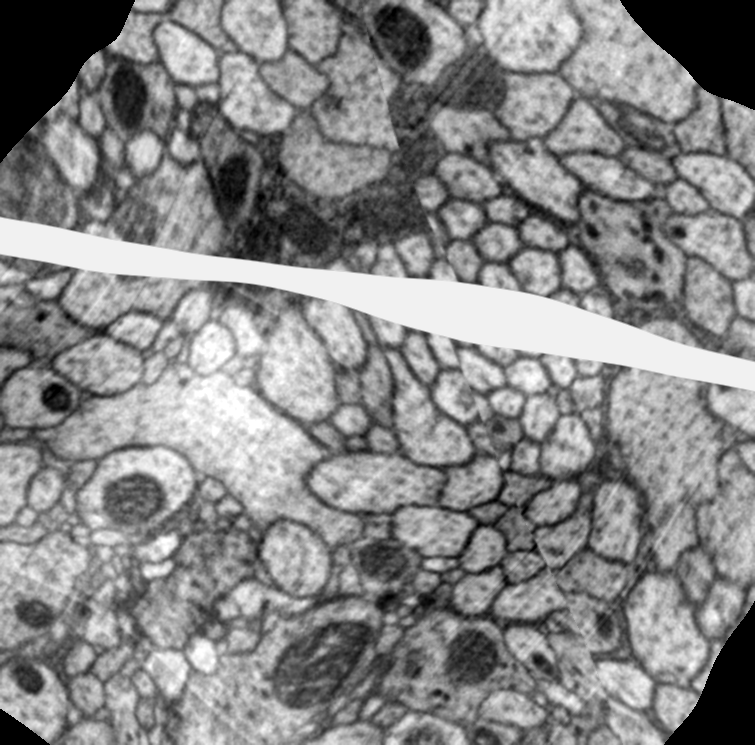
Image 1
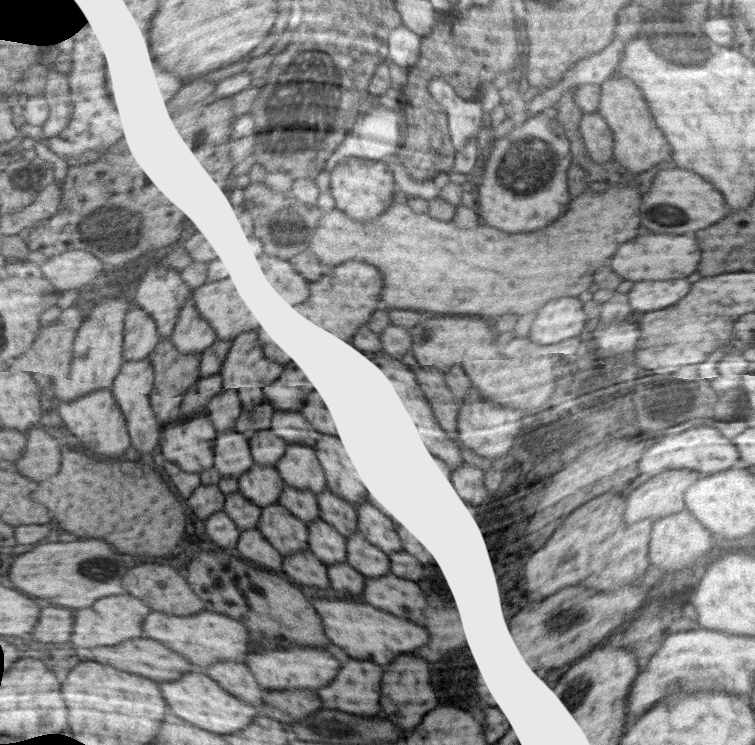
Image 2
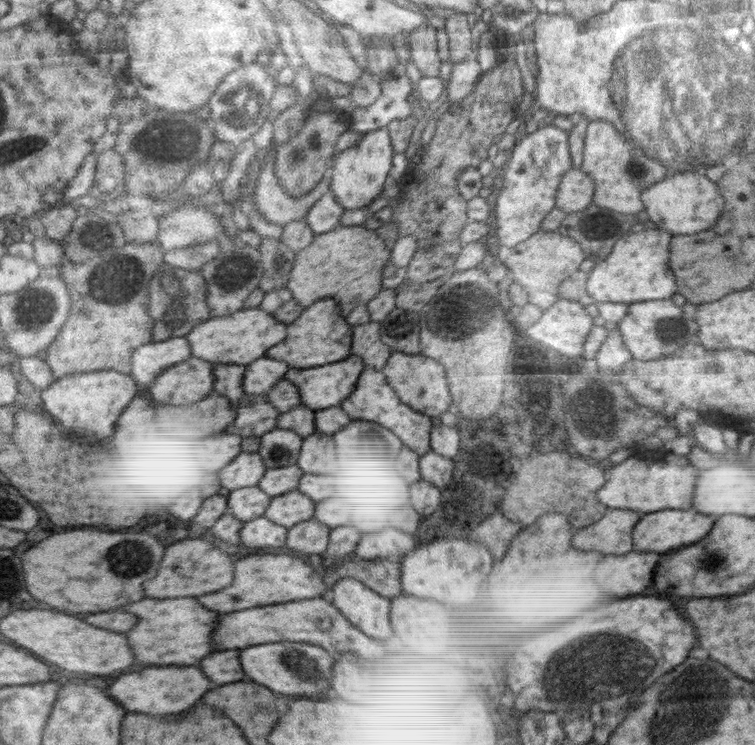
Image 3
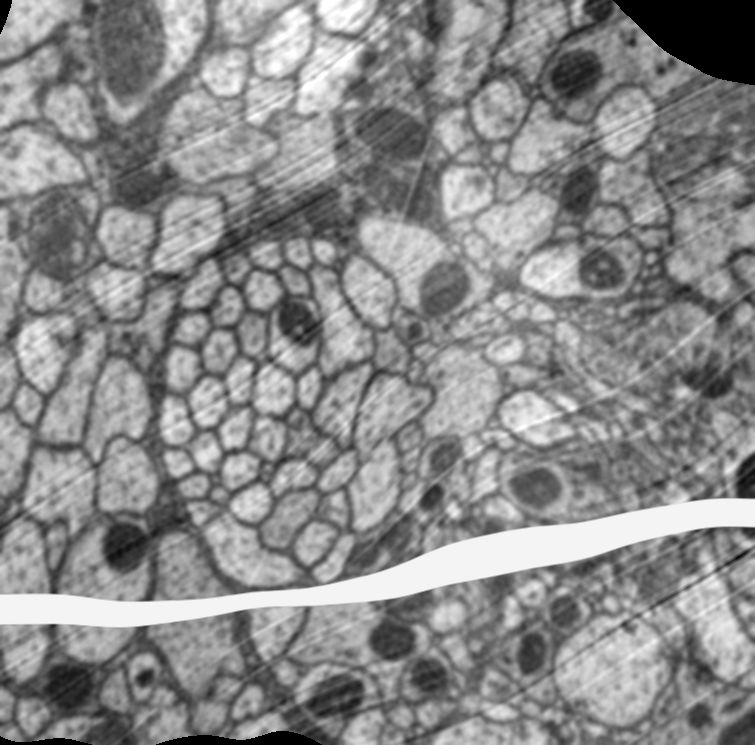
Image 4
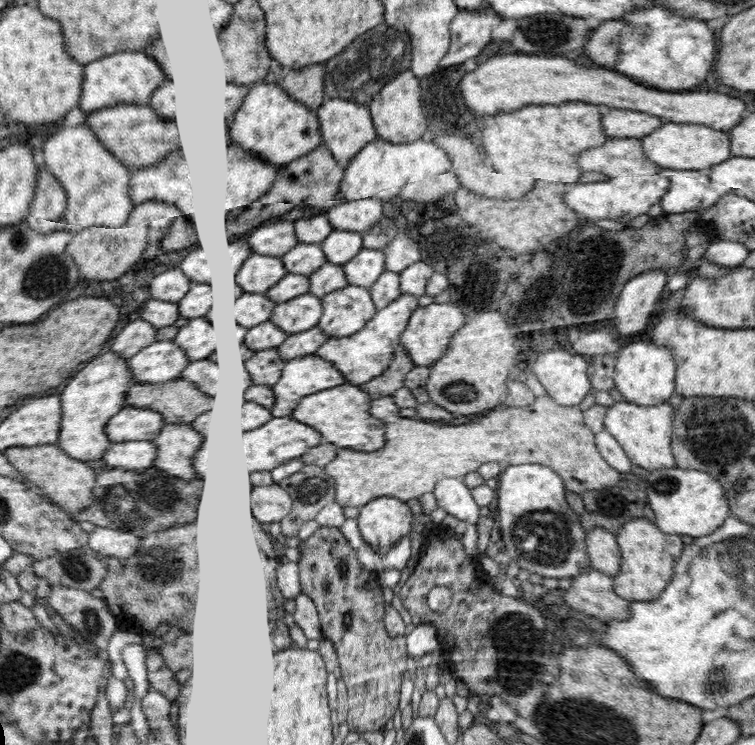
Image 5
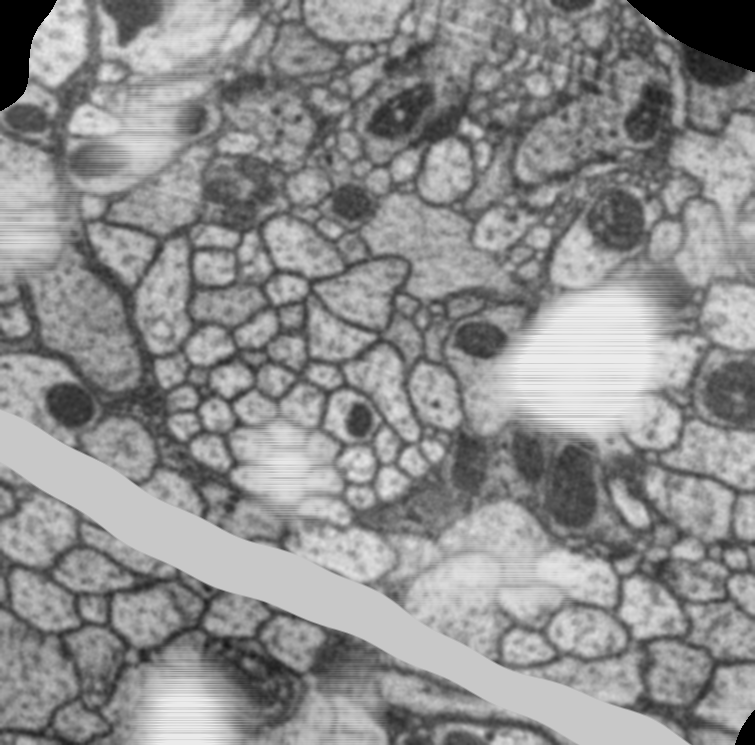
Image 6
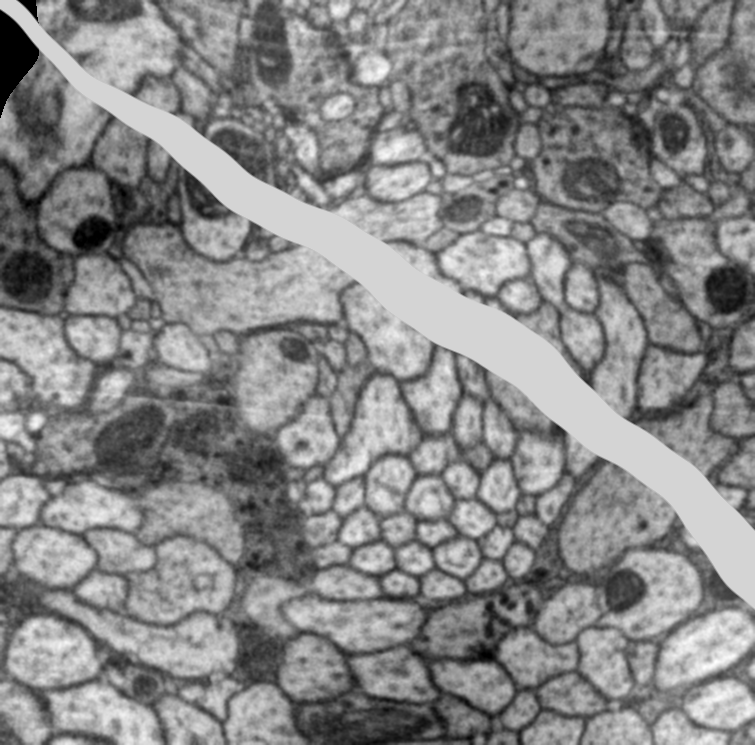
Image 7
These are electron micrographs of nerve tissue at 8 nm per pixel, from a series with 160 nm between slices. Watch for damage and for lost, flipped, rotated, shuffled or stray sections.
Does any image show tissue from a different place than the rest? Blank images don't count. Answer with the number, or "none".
none

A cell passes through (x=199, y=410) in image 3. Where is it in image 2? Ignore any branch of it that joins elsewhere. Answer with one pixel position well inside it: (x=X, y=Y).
(x=173, y=376)

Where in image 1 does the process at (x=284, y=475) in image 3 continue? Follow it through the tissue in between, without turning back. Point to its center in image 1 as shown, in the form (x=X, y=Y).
(x=525, y=373)

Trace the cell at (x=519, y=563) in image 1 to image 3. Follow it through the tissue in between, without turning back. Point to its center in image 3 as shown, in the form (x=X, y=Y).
(x=154, y=358)

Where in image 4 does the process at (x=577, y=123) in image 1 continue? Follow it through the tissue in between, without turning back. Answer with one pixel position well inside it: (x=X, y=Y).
(x=116, y=289)

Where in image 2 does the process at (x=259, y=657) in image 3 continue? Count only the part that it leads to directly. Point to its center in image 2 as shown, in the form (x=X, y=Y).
(x=303, y=668)

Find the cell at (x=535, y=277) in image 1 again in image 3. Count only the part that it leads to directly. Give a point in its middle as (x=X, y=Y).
(x=289, y=509)

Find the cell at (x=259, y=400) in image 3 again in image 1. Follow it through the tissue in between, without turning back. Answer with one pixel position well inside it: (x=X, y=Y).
(x=524, y=460)

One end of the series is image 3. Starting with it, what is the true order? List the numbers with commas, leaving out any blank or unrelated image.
3, 4, 6, 5, 7, 2, 1

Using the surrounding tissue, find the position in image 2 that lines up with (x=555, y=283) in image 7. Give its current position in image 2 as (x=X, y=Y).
(x=161, y=334)

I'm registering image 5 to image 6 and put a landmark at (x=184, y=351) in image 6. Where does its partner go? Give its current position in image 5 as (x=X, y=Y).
(x=143, y=349)

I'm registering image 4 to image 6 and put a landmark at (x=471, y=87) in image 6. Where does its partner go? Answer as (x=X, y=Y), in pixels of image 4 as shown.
(x=610, y=475)

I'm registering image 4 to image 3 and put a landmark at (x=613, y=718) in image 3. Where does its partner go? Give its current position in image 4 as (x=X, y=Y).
(x=77, y=9)

